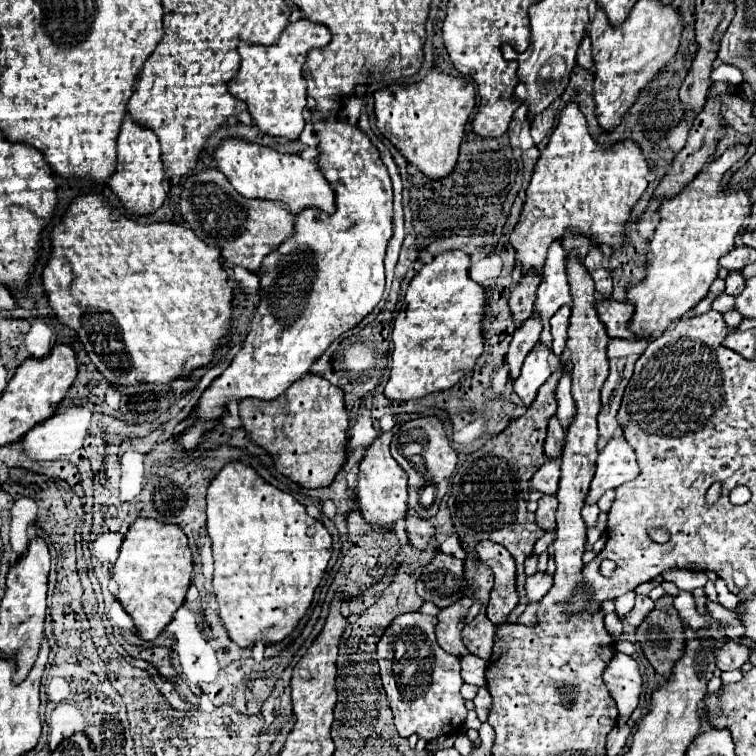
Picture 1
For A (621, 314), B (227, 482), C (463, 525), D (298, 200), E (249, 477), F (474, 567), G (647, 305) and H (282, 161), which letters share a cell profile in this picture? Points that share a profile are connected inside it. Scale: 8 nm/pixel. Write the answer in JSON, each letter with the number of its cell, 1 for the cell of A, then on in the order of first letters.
{"A":1,"B":2,"C":3,"D":4,"E":2,"F":3,"G":5,"H":4}

